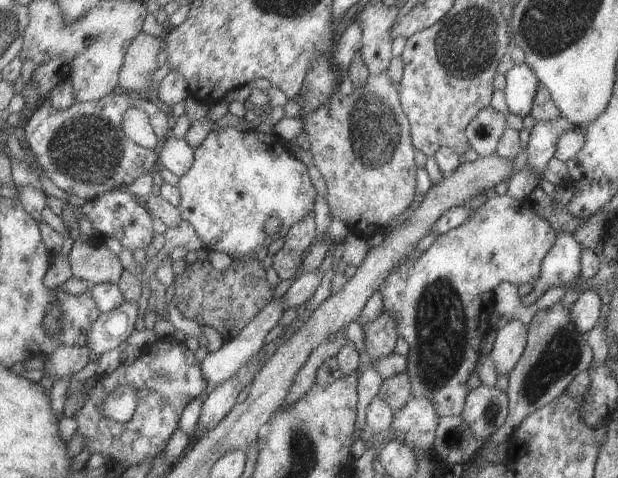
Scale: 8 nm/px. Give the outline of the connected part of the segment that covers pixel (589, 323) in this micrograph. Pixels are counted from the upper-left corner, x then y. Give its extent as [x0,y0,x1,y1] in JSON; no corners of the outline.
[569,290,601,334]

